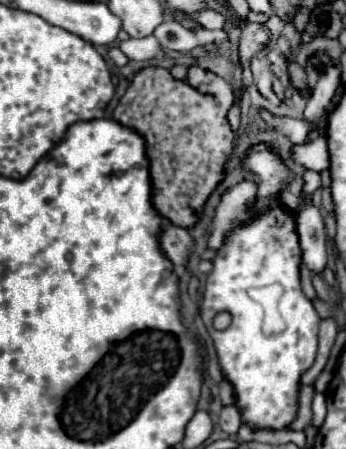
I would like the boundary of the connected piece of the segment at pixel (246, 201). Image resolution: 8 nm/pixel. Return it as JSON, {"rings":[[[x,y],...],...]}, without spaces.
{"rings":[[[242,182],[234,188],[228,188],[214,212],[212,220],[212,234],[208,238],[208,248],[218,250],[222,246],[222,238],[230,228],[234,228],[240,222],[246,222],[250,218],[248,206],[254,202],[256,196],[256,184],[254,182]]]}

